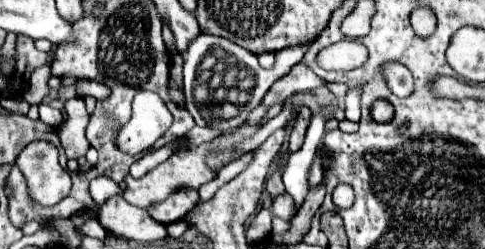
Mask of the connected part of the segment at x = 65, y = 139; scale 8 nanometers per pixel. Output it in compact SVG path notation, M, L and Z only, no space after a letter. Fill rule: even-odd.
M68 99L64 109L66 109L66 121L56 129L62 141L62 147L66 149L68 159L78 159L84 157L86 151L90 149L90 143L86 139L86 127L90 121L90 115L84 103L78 103L78 99Z

